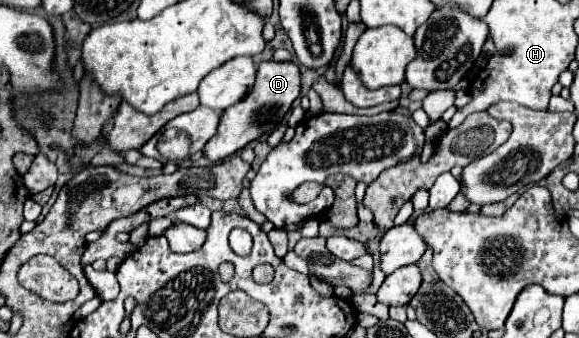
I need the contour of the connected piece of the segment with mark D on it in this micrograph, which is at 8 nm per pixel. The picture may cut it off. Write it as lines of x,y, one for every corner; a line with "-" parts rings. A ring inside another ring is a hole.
261,62
257,68
253,90
241,102
223,110
215,136
203,146
205,158
209,158
211,162
221,162
223,158
243,150
249,142
257,140
261,134
273,132
287,114
287,110
291,108
293,100
299,96
299,92
301,92
301,78
299,68
293,62

